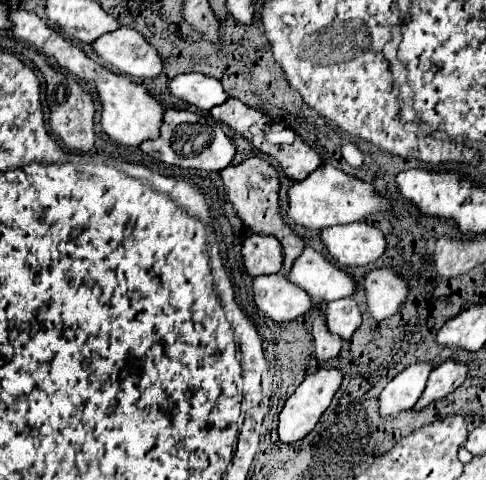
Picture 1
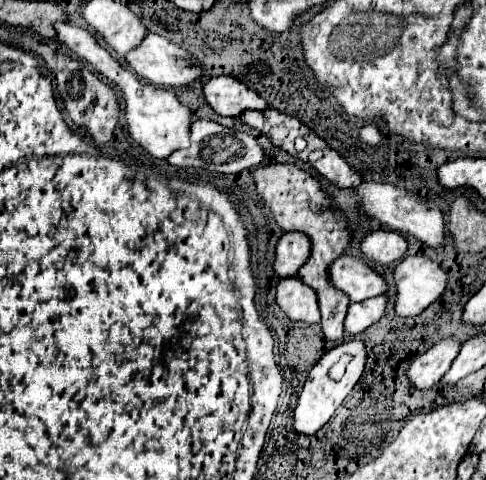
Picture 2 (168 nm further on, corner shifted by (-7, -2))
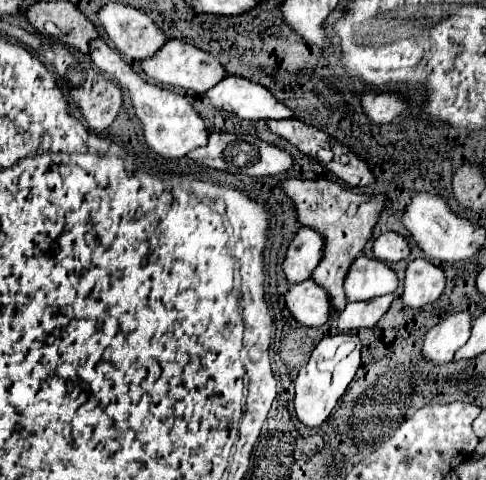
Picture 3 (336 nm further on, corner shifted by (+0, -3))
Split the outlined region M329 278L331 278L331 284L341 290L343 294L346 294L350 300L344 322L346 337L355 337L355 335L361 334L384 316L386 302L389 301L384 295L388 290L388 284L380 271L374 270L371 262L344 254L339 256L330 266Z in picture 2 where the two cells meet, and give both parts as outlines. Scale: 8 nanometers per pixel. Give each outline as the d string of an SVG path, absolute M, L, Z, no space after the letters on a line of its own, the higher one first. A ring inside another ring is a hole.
M344 254L332 263L329 269L331 284L348 296L350 303L384 295L388 284L380 271L374 270L371 262Z
M380 295L362 302L350 303L344 322L346 337L355 337L378 322L384 316L388 301L385 295Z

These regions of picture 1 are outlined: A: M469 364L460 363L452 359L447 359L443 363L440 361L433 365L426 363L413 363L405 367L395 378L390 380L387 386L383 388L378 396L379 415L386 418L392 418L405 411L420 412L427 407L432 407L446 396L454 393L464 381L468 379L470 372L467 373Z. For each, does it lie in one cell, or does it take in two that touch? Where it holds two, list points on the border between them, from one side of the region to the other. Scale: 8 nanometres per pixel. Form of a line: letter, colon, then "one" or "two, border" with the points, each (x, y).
A: two, border (434, 366), (428, 374), (424, 389), (410, 410)

